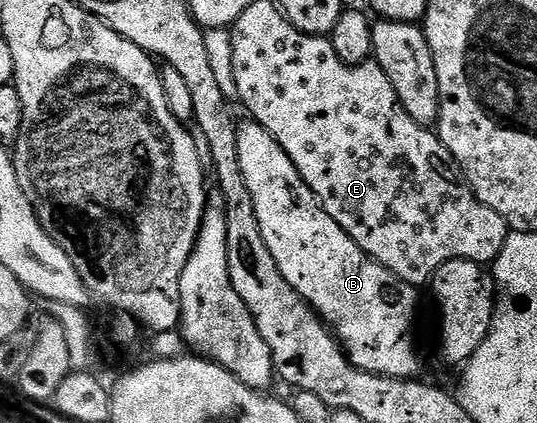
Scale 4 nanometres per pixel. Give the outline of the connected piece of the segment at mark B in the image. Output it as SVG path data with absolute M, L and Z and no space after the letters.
M253 121L243 122L238 129L238 152L240 173L244 173L248 193L252 193L252 205L256 205L260 237L264 237L264 245L268 245L268 253L272 253L272 261L276 263L280 277L284 277L284 281L301 297L303 303L327 328L332 329L353 367L373 375L386 375L390 379L415 378L422 363L418 360L414 335L410 332L414 327L414 315L409 305L402 300L401 293L393 287L395 284L390 272L365 255L360 245L356 245L356 241L352 241L352 237L348 237L348 233L344 233L344 229L340 229L340 225L328 217L312 189L308 189L304 177L300 177L296 165L292 165L292 157L284 153L268 129Z

